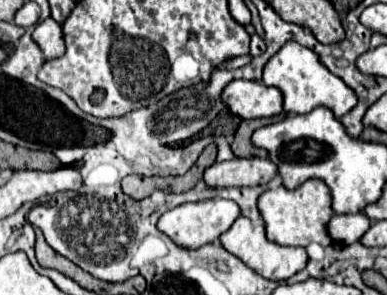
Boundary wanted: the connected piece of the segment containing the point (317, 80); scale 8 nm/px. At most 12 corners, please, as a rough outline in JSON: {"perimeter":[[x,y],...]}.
{"perimeter":[[286,42],[264,68],[288,114],[336,118],[358,96],[310,48]]}

